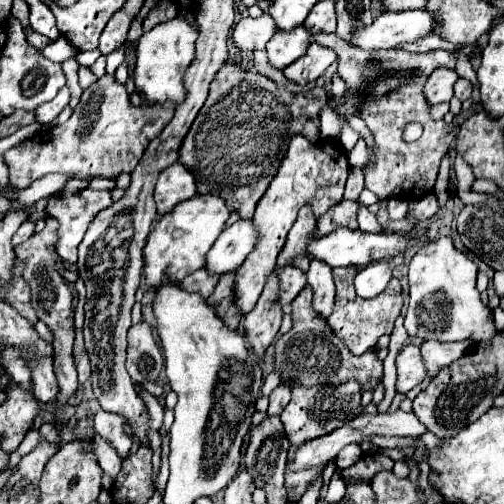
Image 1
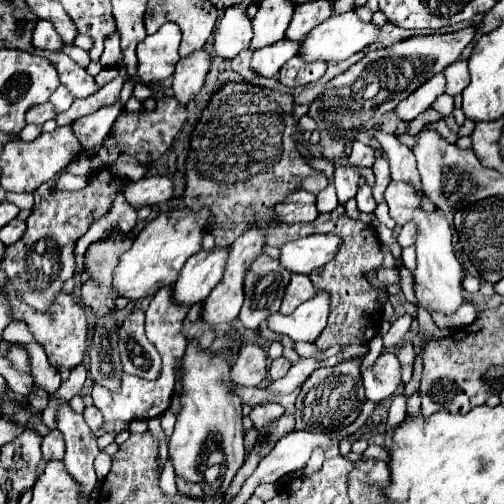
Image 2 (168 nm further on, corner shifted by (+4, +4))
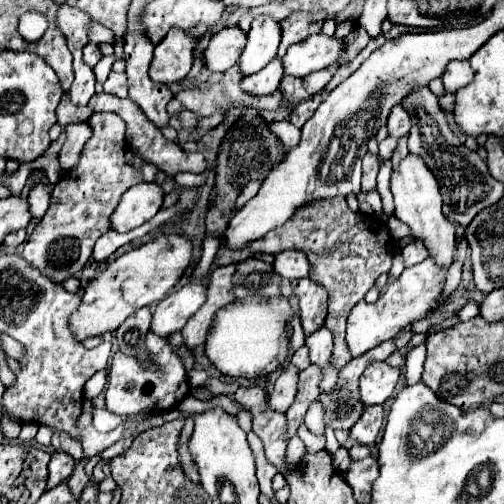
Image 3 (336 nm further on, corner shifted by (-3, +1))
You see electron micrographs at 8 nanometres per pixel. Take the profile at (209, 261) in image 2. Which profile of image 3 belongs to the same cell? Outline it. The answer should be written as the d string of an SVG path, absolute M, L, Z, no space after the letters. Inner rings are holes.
M188 282L178 292L172 292L160 300L150 322L150 332L164 338L182 330L188 318L204 304L204 288L206 282Z

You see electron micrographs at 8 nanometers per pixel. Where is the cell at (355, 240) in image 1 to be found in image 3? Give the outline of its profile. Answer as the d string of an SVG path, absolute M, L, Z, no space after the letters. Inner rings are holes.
M286 250L286 252L280 252L274 260L274 272L288 278L288 280L296 280L296 278L304 278L308 276L308 270L310 270L310 264L308 264L308 258L298 252L298 250Z

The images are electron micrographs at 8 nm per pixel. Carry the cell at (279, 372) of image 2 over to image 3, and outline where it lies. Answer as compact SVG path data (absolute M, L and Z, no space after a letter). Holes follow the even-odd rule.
M302 346L302 348L298 348L296 352L294 352L294 356L292 356L292 360L290 360L292 364L296 364L300 370L304 370L304 368L308 368L310 366L310 358L308 358L308 348L306 346Z

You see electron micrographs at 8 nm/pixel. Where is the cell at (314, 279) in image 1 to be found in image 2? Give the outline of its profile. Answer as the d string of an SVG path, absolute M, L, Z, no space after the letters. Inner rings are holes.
M317 291L315 297L301 303L295 313L281 317L281 313L275 313L267 319L267 327L275 333L283 333L291 337L293 341L315 341L325 329L325 321L329 315L329 293Z

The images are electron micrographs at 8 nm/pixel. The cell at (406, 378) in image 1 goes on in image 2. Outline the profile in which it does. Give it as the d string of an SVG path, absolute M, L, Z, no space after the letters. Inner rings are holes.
M393 351L381 353L371 369L365 371L365 397L379 403L395 393L401 385L401 363Z

